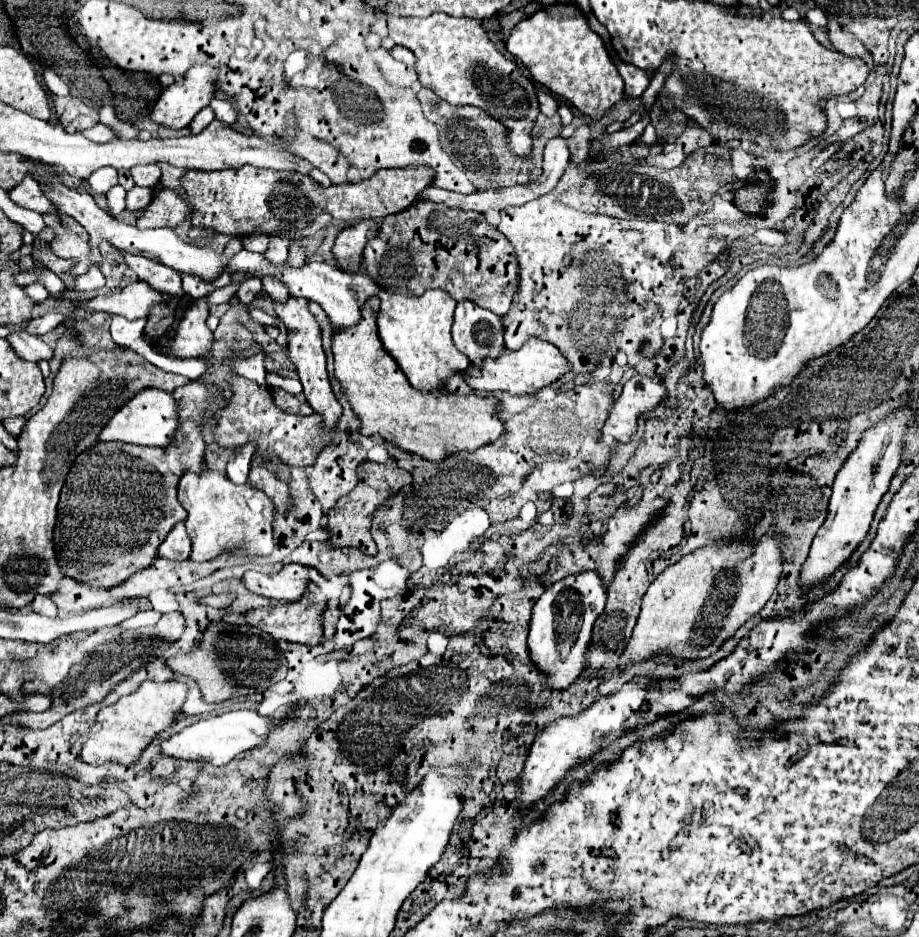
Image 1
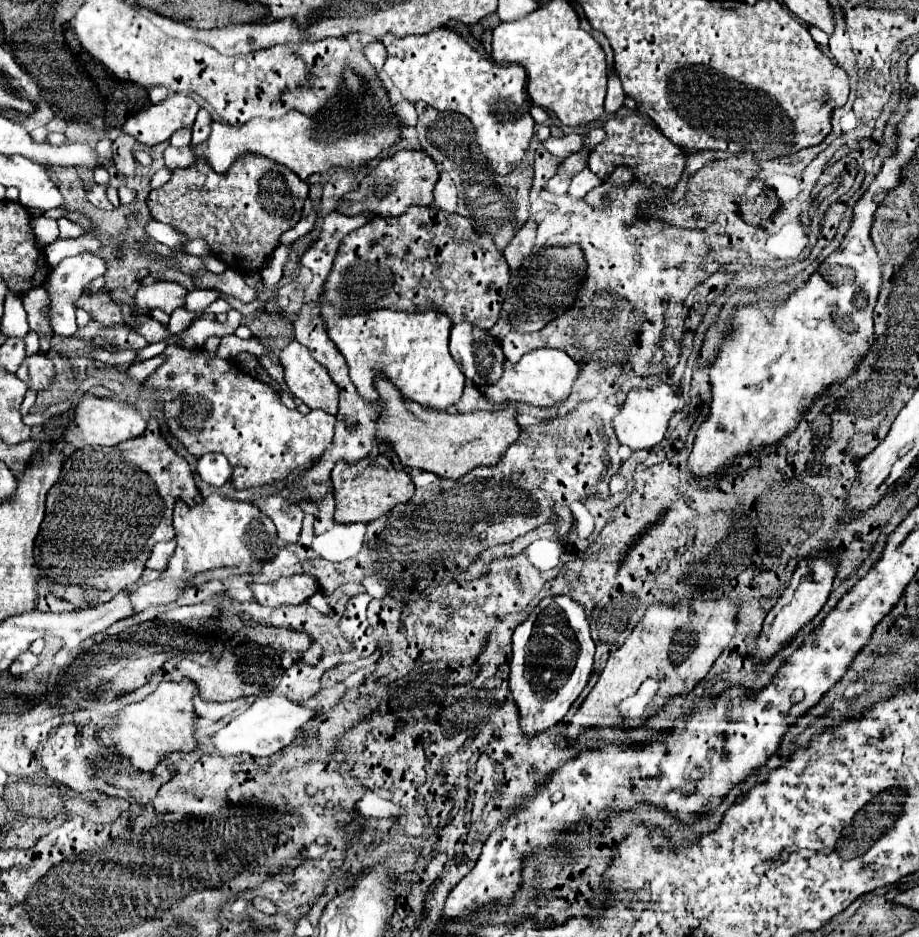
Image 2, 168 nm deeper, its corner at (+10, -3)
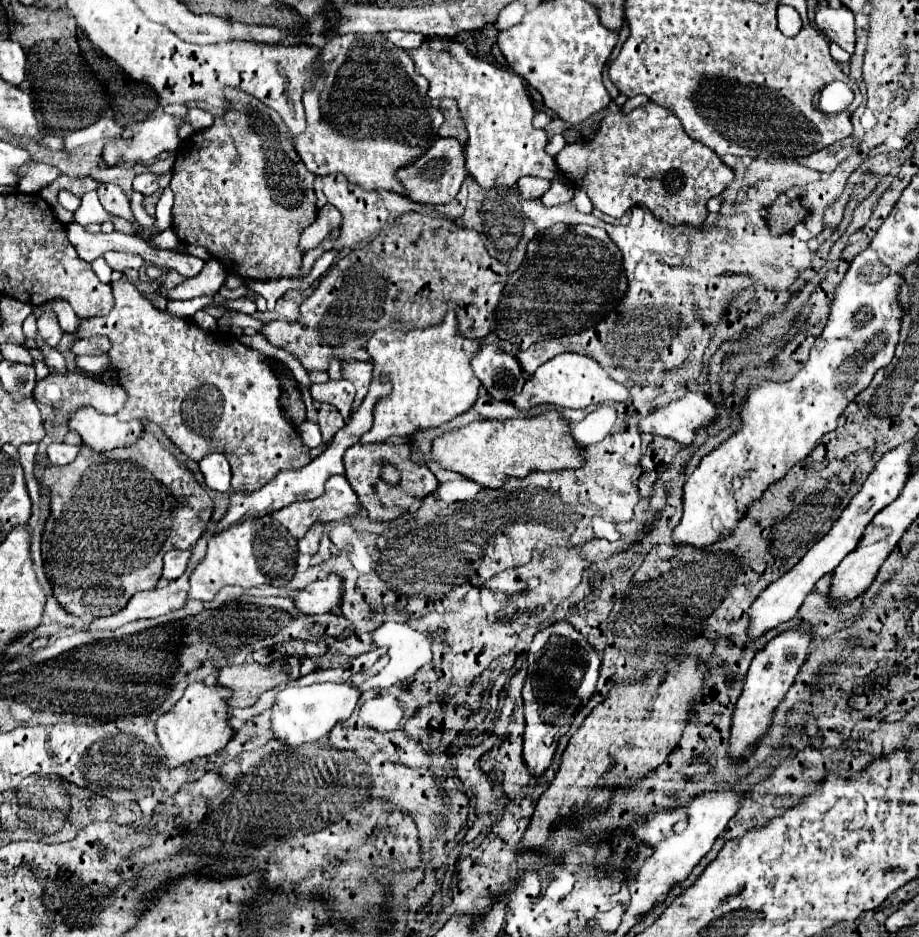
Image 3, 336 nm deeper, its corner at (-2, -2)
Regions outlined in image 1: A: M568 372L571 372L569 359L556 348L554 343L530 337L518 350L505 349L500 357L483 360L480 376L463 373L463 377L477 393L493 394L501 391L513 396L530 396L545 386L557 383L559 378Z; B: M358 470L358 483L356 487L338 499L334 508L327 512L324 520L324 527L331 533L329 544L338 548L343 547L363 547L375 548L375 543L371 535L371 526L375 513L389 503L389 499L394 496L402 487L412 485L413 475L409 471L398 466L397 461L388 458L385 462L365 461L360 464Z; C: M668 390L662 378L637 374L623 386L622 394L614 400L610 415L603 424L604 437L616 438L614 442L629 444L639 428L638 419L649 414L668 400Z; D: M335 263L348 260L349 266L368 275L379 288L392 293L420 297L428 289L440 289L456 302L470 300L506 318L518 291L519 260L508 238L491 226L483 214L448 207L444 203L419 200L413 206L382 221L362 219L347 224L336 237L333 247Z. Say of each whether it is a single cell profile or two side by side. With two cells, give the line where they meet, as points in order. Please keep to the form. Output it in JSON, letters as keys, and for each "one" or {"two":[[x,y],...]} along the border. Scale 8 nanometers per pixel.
{"A":"one","B":"one","C":"one","D":{"two":[[380,221],[377,233],[365,242],[361,253],[360,271]]}}

